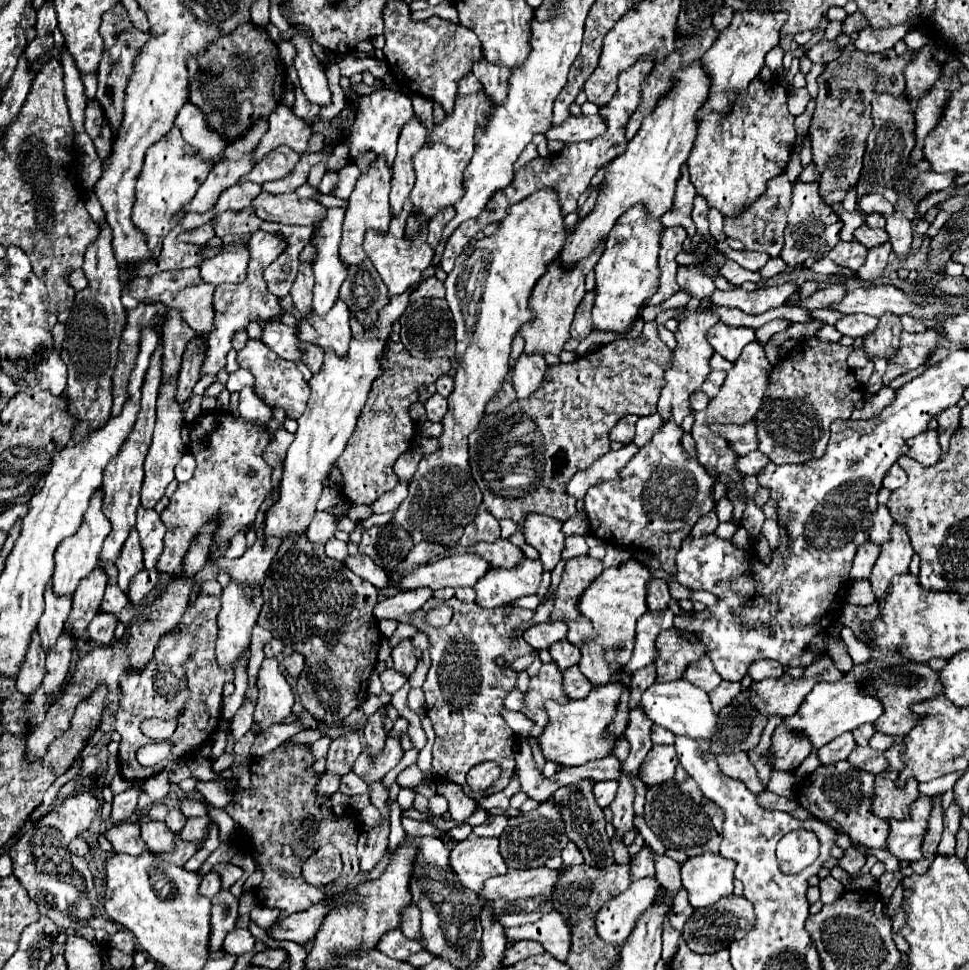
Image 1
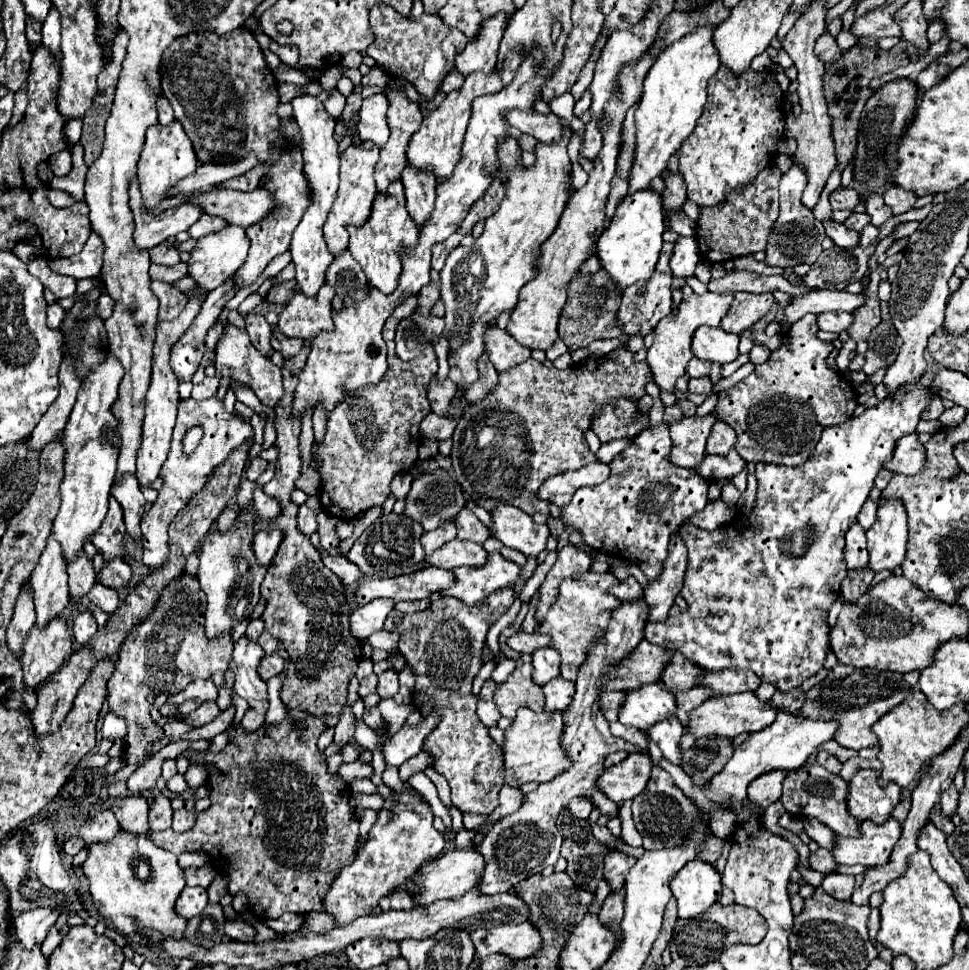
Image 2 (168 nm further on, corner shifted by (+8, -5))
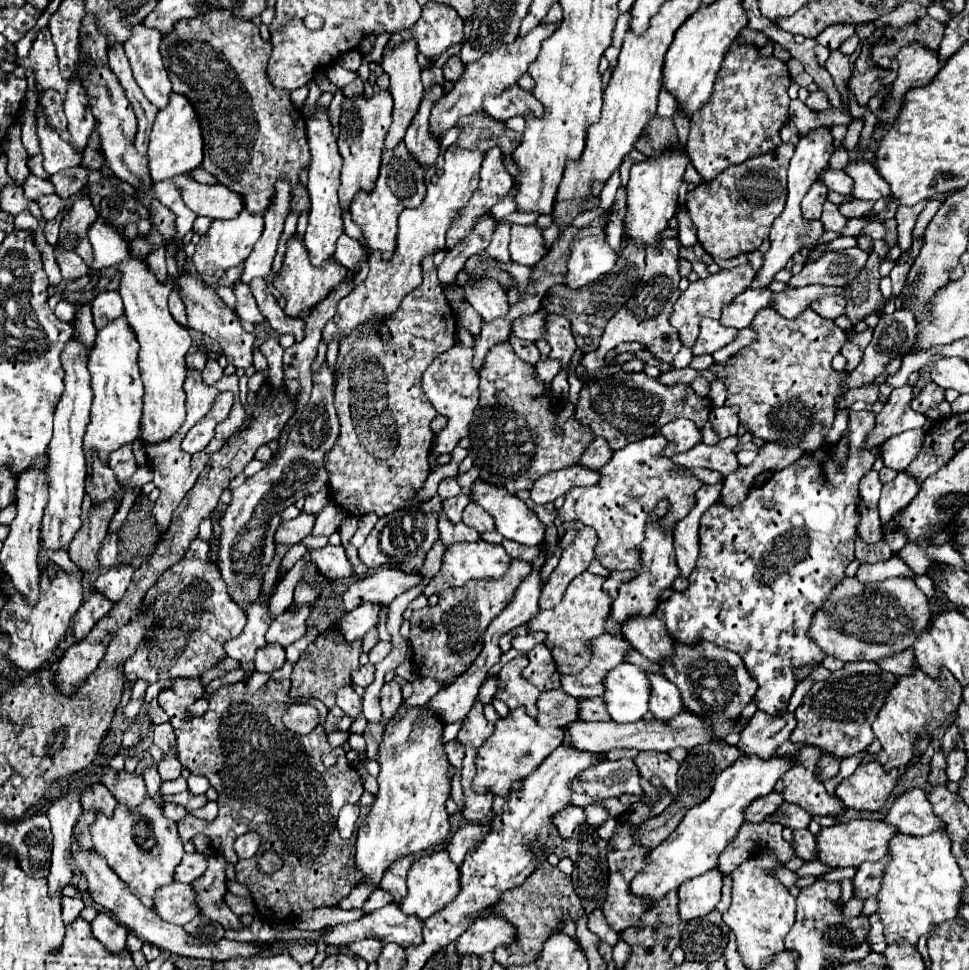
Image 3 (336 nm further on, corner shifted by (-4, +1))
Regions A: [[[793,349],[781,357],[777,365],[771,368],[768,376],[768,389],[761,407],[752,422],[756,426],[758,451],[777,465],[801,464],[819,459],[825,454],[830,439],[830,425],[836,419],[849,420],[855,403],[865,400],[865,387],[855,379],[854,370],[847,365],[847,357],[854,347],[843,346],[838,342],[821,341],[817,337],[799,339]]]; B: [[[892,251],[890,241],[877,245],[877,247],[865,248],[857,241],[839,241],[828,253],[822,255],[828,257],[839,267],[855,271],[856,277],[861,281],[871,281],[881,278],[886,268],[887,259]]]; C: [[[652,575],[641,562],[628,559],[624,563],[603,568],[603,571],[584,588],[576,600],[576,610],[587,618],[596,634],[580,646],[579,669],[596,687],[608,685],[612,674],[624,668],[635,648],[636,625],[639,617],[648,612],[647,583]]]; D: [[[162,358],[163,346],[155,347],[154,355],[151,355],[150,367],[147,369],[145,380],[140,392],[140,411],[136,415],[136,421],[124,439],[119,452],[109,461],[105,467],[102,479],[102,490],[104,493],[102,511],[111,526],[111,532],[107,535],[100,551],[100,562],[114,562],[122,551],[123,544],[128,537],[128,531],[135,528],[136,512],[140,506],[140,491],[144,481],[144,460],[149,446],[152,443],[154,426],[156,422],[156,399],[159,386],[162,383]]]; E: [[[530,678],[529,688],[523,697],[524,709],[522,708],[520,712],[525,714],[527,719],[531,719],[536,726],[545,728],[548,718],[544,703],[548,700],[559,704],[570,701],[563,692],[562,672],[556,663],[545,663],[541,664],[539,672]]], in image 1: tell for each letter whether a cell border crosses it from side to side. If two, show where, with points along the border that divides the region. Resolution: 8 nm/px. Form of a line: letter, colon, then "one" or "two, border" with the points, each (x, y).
A: one
B: two, border (868, 248), (864, 262), (855, 271)
C: one
D: one
E: one

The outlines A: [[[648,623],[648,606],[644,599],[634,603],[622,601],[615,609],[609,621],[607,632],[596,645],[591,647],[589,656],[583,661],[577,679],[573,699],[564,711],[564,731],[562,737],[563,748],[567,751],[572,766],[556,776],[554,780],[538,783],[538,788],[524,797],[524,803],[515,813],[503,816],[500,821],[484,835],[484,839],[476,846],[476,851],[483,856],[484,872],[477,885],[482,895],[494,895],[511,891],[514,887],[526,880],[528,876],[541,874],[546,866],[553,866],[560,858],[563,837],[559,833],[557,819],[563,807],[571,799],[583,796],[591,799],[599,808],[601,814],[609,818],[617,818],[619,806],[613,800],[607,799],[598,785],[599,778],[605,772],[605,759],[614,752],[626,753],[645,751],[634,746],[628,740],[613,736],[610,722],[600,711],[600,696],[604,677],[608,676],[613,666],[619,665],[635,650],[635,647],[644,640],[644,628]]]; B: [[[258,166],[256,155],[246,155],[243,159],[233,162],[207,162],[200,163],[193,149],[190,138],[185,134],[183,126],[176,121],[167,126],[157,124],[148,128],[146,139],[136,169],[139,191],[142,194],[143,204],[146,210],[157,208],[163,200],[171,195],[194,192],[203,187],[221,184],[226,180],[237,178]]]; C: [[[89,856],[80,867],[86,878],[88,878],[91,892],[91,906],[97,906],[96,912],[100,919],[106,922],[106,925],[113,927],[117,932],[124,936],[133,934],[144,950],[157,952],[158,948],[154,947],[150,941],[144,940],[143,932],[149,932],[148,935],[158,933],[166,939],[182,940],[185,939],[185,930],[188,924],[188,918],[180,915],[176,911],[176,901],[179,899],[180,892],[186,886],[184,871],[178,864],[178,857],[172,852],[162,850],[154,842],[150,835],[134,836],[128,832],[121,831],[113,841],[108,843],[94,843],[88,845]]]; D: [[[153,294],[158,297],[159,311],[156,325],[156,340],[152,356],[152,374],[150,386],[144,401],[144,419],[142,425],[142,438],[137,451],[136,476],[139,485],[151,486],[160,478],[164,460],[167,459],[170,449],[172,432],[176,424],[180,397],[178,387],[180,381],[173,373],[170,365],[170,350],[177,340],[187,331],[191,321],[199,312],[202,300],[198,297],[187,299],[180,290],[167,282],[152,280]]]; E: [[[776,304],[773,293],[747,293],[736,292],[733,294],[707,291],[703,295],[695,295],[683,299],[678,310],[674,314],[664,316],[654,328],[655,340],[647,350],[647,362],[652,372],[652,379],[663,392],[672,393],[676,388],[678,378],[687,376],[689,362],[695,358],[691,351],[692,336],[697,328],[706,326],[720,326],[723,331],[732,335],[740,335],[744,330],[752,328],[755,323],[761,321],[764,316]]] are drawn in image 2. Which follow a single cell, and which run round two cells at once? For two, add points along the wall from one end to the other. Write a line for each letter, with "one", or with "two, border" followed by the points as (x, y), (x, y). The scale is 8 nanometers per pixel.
A: one
B: two, border (200, 163), (192, 173), (181, 179), (168, 192), (169, 194)
C: one
D: two, border (188, 299), (184, 307), (173, 319), (158, 323)
E: two, border (734, 295), (725, 315), (720, 320), (720, 325)

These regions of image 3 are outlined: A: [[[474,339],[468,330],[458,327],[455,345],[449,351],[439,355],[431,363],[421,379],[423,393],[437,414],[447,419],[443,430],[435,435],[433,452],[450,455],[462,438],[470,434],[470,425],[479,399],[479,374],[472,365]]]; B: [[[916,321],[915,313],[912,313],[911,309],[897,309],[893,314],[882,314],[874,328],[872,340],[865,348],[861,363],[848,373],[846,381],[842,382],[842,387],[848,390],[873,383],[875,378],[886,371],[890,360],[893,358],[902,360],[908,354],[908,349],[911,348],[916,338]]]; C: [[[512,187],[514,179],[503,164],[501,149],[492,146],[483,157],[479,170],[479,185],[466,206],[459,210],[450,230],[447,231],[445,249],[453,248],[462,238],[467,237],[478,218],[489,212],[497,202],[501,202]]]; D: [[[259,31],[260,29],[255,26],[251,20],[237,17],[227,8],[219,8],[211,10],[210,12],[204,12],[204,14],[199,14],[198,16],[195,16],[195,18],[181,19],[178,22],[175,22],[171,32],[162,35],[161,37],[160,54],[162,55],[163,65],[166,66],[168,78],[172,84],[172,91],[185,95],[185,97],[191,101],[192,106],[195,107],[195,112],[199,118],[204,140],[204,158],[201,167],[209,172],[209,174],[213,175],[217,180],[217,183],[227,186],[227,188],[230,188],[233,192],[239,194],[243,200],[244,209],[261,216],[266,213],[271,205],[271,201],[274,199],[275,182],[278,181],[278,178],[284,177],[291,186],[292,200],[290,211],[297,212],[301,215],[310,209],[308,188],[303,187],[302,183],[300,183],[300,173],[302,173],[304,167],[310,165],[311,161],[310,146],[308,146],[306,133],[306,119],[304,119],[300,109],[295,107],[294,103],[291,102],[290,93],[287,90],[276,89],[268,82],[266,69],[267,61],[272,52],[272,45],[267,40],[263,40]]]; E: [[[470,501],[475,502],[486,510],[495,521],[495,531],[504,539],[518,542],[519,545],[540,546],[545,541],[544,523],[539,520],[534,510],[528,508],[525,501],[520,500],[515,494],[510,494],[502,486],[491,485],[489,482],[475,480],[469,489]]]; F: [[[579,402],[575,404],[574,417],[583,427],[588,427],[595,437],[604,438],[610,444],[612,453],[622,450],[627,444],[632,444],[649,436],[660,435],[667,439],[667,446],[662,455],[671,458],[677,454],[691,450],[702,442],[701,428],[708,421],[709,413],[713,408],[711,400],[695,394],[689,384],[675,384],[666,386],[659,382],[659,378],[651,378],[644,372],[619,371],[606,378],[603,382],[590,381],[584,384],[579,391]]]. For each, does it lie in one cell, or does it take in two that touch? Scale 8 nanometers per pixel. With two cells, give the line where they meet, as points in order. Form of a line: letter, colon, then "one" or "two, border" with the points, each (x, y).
A: one
B: one
C: one
D: one
E: one
F: two, border (700, 429), (687, 417), (676, 417), (664, 424), (656, 434)

